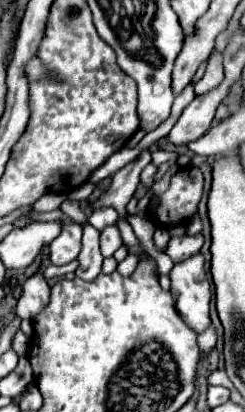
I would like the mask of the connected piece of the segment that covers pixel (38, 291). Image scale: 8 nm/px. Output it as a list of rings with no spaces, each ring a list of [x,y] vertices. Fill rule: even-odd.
[[[48,247],[42,249],[42,265],[40,269],[22,283],[22,293],[16,303],[16,317],[32,319],[36,313],[44,309],[50,297],[50,287],[44,279],[44,269],[48,265]]]

